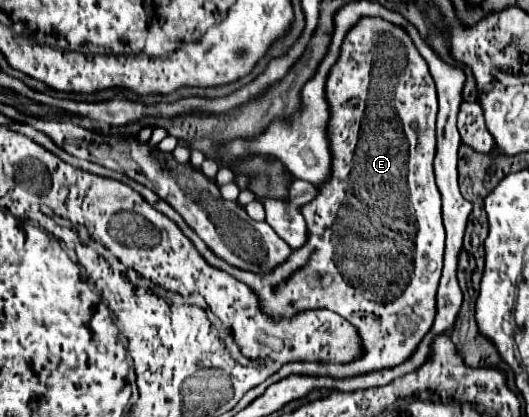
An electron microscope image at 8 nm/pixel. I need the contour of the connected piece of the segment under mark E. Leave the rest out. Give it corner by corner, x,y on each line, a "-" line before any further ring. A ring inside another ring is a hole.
364,17
364,19
360,19
360,23
346,35
344,45
342,45
342,53
340,53
340,61
330,71
328,85
326,85
326,95
328,95
330,113
332,113
332,121
330,121
330,127
328,127
328,137
330,137
330,145
332,145
334,167
332,167
332,179
326,181
320,187
320,195
314,201
310,201
308,205
302,207
302,215
304,215
304,219
308,223
308,241
306,241
306,245
296,249
292,253
292,257
284,265
276,267
272,273
252,275
248,271
240,271
240,269
228,265
222,259
216,259
216,255
212,251
208,251
208,247
200,241
200,237
196,237
194,231
188,235
188,239
198,249
198,253
206,259
208,265
218,267
220,271
223,270
232,275
234,279
238,279
240,283
248,285
256,293
260,308
267,315
275,319
281,319
291,317
293,310
298,307
295,305
304,305
301,309
320,307
320,309
336,311
338,315
346,317
352,325
362,329
364,331
364,357
360,361
354,361
354,365
342,365
338,375
332,377
332,379
348,379
348,377
358,377
358,375
366,375
366,373
372,373
372,371
382,371
382,369
392,369
396,365
402,365
406,359
412,357
412,353
416,351
418,343
424,339
424,335
430,331
430,327
434,323
436,291
438,291
438,281
440,281
440,273
442,273
442,253
444,253
444,227
442,227
442,215
440,215
440,193
438,193
438,187
434,183
434,171
432,171
432,159
434,159
434,151
436,151
436,113
438,113
438,103
436,103
436,89
434,89
432,77
428,73
428,65
420,57
416,47
412,45
408,33
404,33
404,29
384,21
380,17
-
368,89
370,89
370,115
366,115

